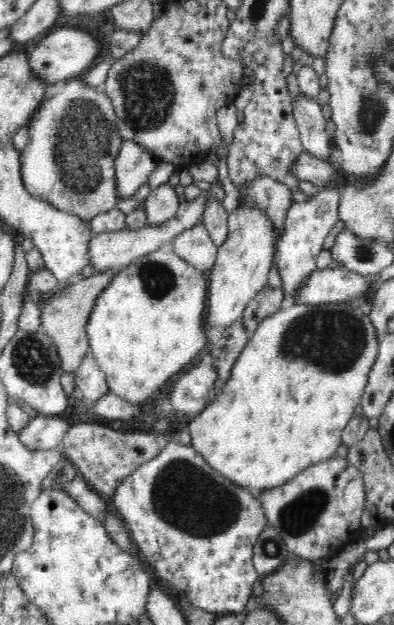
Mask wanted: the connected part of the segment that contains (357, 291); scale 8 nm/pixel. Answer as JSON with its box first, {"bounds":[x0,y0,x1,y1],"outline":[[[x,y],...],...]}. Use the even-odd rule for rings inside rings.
{"bounds":[294,268,370,304],"outline":[[[346,268],[317,269],[294,299],[296,304],[343,304],[370,293],[370,281]]]}

